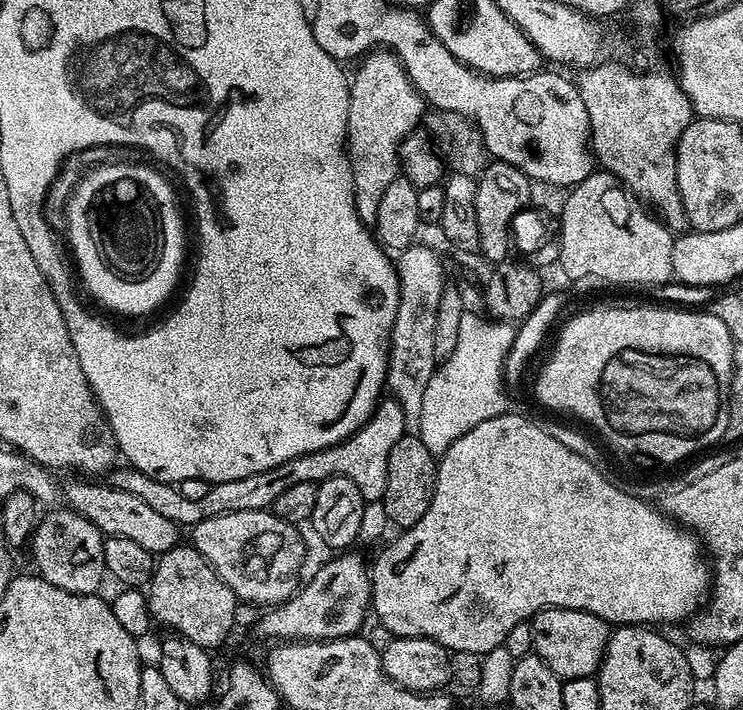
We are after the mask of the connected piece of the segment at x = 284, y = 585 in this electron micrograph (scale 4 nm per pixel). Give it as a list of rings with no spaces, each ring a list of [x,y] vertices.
[[[238,511],[233,514],[215,515],[191,527],[191,543],[209,562],[220,578],[234,591],[237,601],[255,604],[262,608],[283,604],[295,595],[300,586],[298,574],[304,562],[304,542],[297,525],[281,519],[273,511]]]

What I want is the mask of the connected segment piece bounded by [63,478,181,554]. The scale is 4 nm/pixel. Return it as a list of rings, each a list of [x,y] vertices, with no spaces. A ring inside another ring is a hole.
[[[80,478],[77,484],[68,484],[64,488],[63,503],[71,511],[77,512],[82,518],[89,520],[99,532],[105,536],[131,538],[142,546],[142,550],[153,554],[170,551],[178,544],[181,529],[170,518],[162,518],[153,508],[146,506],[138,494],[126,494],[126,490],[113,488],[111,483],[87,484],[87,479]]]

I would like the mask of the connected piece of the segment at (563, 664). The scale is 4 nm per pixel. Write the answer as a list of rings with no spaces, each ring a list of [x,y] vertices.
[[[547,608],[533,616],[530,623],[534,634],[532,652],[540,656],[561,681],[595,677],[599,672],[610,635],[610,625],[605,620],[582,610]]]

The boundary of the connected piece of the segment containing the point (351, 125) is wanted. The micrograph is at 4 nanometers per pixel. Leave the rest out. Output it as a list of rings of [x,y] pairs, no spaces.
[[[372,50],[359,61],[360,69],[351,73],[348,93],[350,94],[350,110],[348,111],[348,161],[352,167],[354,178],[354,206],[358,210],[358,218],[369,226],[375,225],[378,209],[382,202],[382,193],[401,175],[400,147],[411,132],[417,131],[420,115],[426,109],[426,101],[410,82],[406,70],[400,60],[388,50]]]

